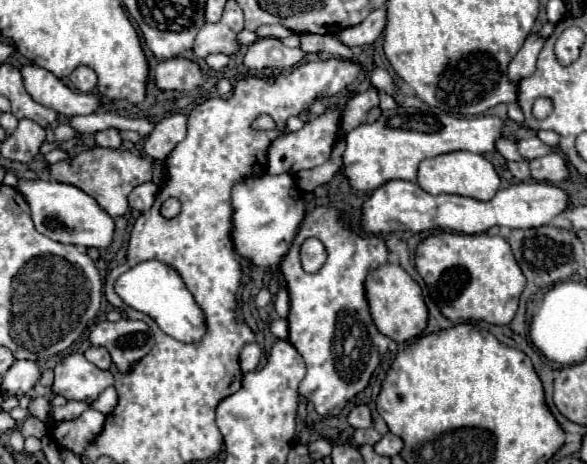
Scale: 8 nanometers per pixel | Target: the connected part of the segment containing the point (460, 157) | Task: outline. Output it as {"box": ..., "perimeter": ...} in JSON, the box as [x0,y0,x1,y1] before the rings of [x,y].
{"box":[418,151,500,201],"perimeter":[[[452,151],[438,157],[430,157],[418,165],[418,185],[430,193],[452,193],[452,195],[464,195],[478,201],[488,201],[494,197],[494,193],[500,187],[500,177],[494,169],[494,165],[484,159],[484,155],[470,153],[470,151]]]}

